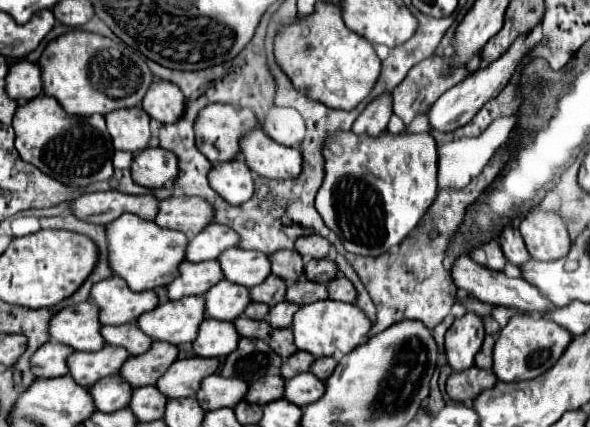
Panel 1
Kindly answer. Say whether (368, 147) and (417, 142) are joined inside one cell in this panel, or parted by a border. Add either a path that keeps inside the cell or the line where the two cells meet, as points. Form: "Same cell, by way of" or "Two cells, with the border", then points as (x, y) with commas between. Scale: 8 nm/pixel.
Same cell, by way of (392, 146)

